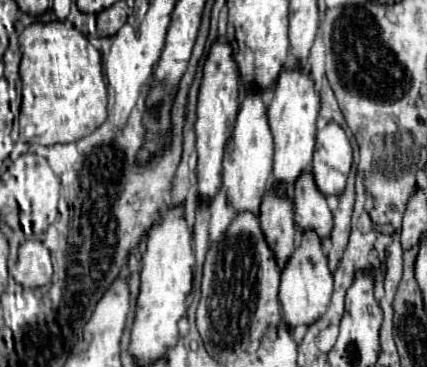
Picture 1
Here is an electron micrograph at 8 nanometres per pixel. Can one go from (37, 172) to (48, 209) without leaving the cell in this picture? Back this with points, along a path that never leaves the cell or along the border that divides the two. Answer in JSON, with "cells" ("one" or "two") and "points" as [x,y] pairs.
{"cells":"one","points":[[44,188]]}

